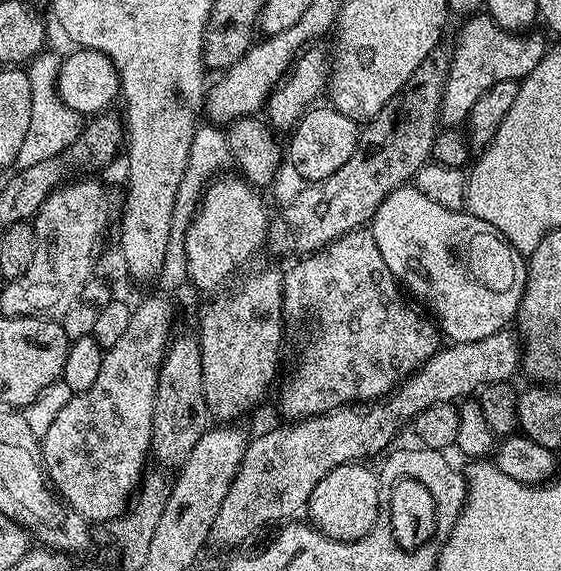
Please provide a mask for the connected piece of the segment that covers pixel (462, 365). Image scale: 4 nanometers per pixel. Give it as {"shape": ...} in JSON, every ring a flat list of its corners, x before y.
{"shape":[[502,331,487,335,487,339,446,344,446,349,445,346,438,348,431,359,410,372,398,388,378,400,340,405,317,417,281,423,285,425,259,434,254,441,252,438,245,446,243,463,223,499,223,507,219,507,219,515,215,515,209,541,217,545,237,545,268,525,277,527,300,518,297,516,306,512,311,493,328,472,341,464,364,462,365,457,384,454,394,444,393,436,404,421,405,424,412,422,435,403,460,402,484,385,512,382,513,372,518,372,521,364,523,349,518,338,510,333]]}

